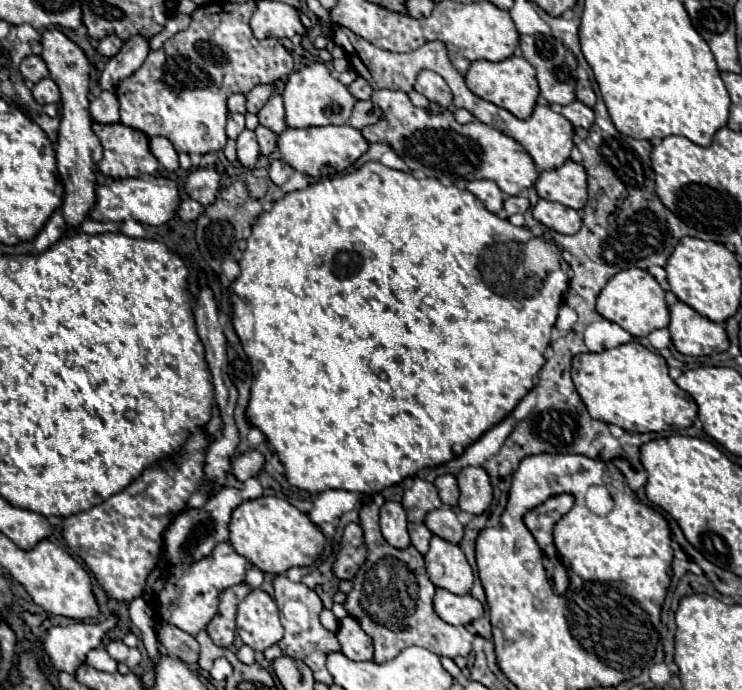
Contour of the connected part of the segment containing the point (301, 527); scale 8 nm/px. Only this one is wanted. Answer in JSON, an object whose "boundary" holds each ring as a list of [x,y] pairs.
{"boundary":[[[258,497],[244,501],[234,509],[230,521],[230,543],[242,557],[246,557],[264,573],[282,575],[290,567],[312,565],[322,555],[326,539],[322,531],[310,521],[310,517],[288,501],[278,497]]]}

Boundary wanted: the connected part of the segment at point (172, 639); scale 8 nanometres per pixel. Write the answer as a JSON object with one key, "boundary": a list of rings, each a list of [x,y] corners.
{"boundary":[[[160,623],[154,629],[158,641],[170,655],[176,655],[184,663],[198,663],[200,645],[192,635],[184,633],[182,629],[174,629],[172,625],[160,625]]]}

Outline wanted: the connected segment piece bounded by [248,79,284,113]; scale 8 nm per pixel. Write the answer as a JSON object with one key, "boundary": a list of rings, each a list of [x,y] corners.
{"boundary":[[[278,79],[276,83],[256,85],[256,87],[248,93],[248,111],[250,111],[250,113],[258,113],[272,95],[280,93],[280,89],[284,89],[284,81],[282,81],[282,79]]]}

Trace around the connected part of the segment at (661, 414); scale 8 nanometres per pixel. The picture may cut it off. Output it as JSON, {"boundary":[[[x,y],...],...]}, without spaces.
{"boundary":[[[630,341],[602,353],[578,355],[574,359],[572,381],[594,419],[618,425],[628,433],[682,431],[698,417],[696,401],[668,375],[664,357],[646,349],[638,341]]]}

